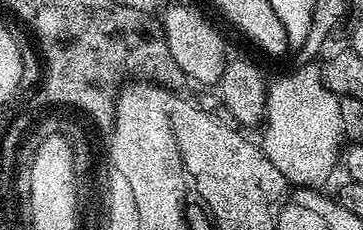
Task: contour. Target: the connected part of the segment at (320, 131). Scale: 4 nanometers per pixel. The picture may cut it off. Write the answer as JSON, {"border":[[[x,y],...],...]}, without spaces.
{"border":[[[319,64],[306,65],[296,69],[269,84],[264,120],[264,137],[260,146],[267,159],[291,186],[323,188],[328,178],[337,170],[344,143],[344,126],[342,125],[339,96],[326,89],[321,77]]]}

